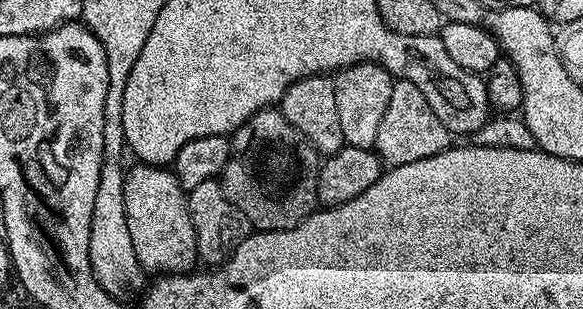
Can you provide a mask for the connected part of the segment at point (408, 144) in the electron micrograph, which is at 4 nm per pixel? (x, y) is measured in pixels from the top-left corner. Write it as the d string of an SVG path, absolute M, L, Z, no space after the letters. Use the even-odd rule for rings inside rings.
M395 81L392 88L392 100L388 100L388 109L384 111L384 120L380 120L380 132L376 132L373 149L387 167L400 164L412 164L412 160L424 160L436 156L436 152L451 145L452 135L440 124L436 112L424 100L416 84Z

